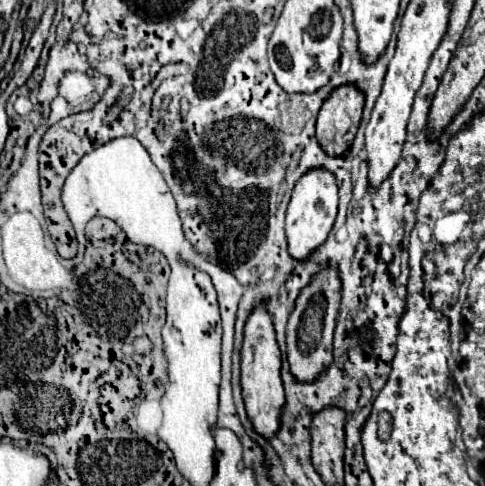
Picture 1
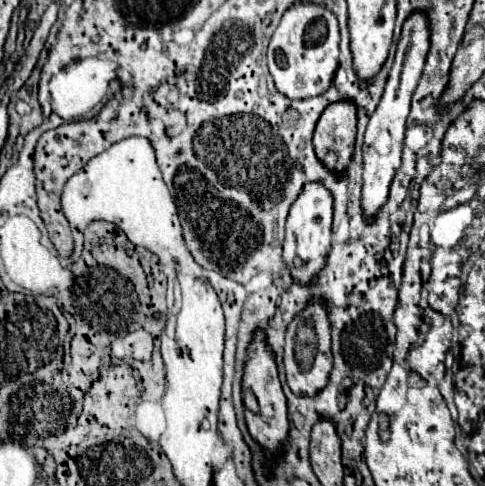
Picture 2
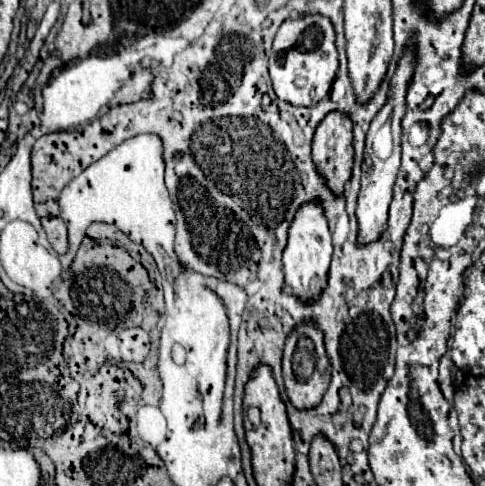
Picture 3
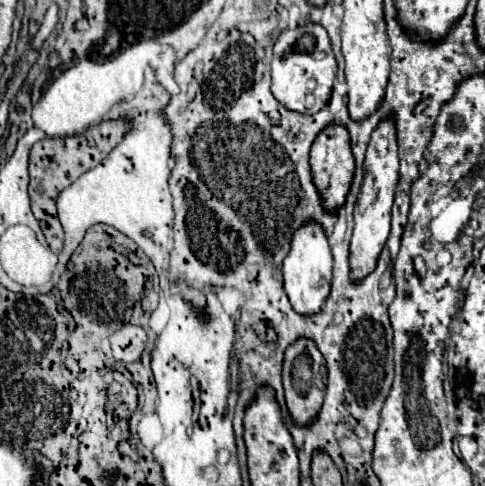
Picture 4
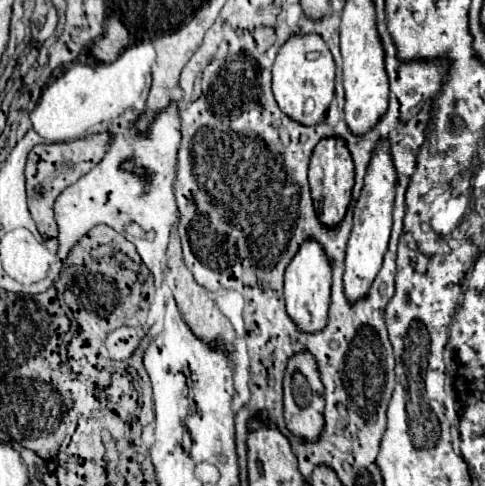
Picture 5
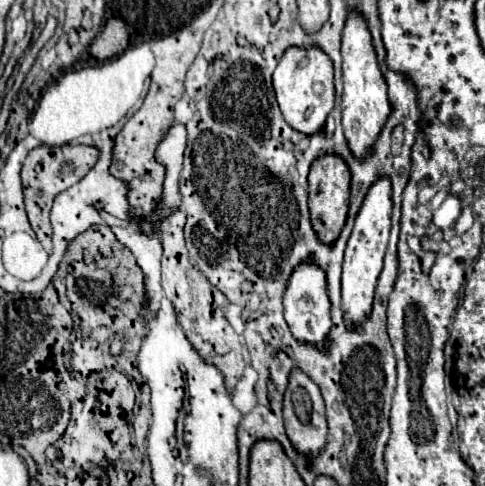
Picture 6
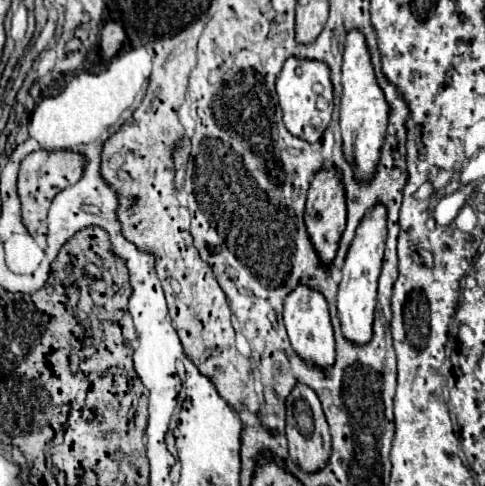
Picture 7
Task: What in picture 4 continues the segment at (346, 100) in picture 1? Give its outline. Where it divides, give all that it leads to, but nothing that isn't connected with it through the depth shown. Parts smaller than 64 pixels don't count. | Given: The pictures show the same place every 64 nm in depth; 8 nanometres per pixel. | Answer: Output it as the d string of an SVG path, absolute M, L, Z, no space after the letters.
M330 124L316 136L312 144L312 152L310 152L310 166L312 166L314 184L318 186L318 192L324 198L326 208L328 210L340 208L346 200L346 194L352 184L352 176L354 176L354 156L350 148L350 136L344 126Z

